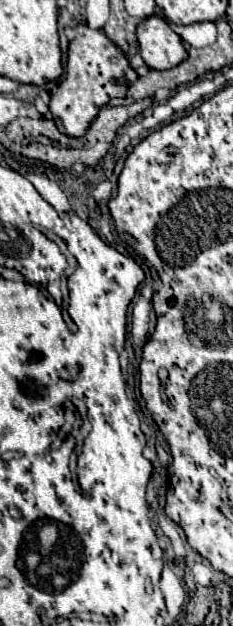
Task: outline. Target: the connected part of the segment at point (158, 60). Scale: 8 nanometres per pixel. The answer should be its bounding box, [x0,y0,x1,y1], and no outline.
[136,16,188,70]

